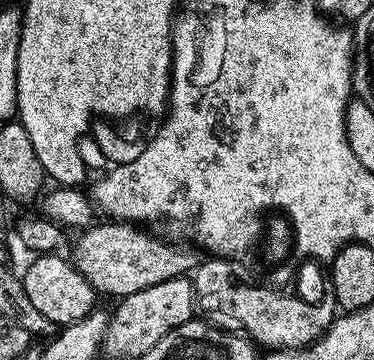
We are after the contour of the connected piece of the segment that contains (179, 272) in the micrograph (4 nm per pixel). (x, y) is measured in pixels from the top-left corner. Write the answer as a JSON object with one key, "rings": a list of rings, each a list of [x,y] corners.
{"rings":[[[128,221],[96,222],[80,232],[73,243],[71,262],[73,268],[101,295],[124,297],[139,293],[139,289],[151,289],[159,281],[171,281],[188,276],[198,266],[198,252],[189,247],[176,247],[149,231],[144,226]]]}

